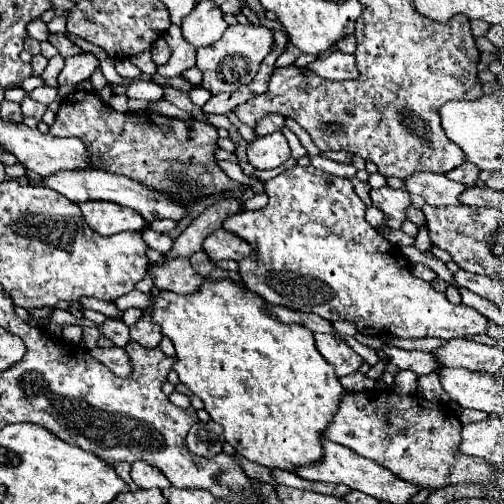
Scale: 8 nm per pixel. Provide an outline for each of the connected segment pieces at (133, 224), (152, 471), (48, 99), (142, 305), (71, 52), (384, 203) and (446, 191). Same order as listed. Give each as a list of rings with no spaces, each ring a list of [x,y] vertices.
[[[89,200],[81,204],[81,212],[91,230],[101,236],[113,236],[127,230],[141,230],[145,226],[145,220],[143,216],[139,216],[139,212],[111,202]]]
[[[133,462],[133,470],[131,470],[131,478],[137,486],[141,488],[169,488],[169,480],[165,478],[165,474],[161,470],[157,470],[155,466],[149,466],[147,462]]]
[[[39,86],[33,92],[29,92],[29,98],[35,98],[39,104],[51,104],[57,98],[57,88],[47,88],[47,86]]]
[[[133,290],[129,292],[127,296],[121,296],[119,300],[115,300],[115,306],[125,312],[129,308],[139,308],[139,310],[147,310],[149,304],[151,304],[151,298],[153,294],[145,294],[145,292],[139,292],[139,290]]]
[[[51,34],[49,36],[49,42],[59,50],[61,56],[75,56],[75,54],[81,54],[83,50],[79,46],[75,46],[65,34]]]
[[[383,186],[379,190],[371,190],[371,200],[377,210],[387,214],[387,226],[391,230],[401,228],[405,220],[405,208],[411,204],[405,190],[393,190],[389,186]]]
[[[417,172],[405,180],[411,194],[419,194],[427,204],[433,206],[461,206],[459,194],[467,188],[465,184],[449,180],[445,174]]]

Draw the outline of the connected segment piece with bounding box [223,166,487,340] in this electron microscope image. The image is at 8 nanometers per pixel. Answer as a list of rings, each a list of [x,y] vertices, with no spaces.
[[[293,166],[293,168],[285,168],[283,172],[279,172],[275,178],[271,178],[269,182],[265,182],[265,192],[269,196],[269,204],[261,210],[255,212],[237,212],[233,216],[229,216],[223,222],[223,228],[227,232],[233,232],[235,236],[239,236],[241,240],[249,242],[253,252],[251,256],[239,260],[239,274],[241,280],[247,284],[249,290],[253,290],[255,294],[259,294],[265,302],[271,304],[279,304],[285,306],[289,310],[299,310],[299,312],[313,312],[329,322],[335,320],[345,320],[345,322],[353,322],[357,326],[357,330],[361,334],[367,336],[383,336],[383,334],[391,334],[391,336],[399,336],[399,338],[441,338],[441,340],[451,340],[457,336],[473,336],[473,334],[485,334],[487,332],[487,318],[483,314],[479,314],[475,308],[465,306],[465,304],[451,304],[443,292],[437,292],[429,282],[415,278],[409,272],[409,262],[405,260],[405,256],[399,252],[397,246],[393,246],[391,242],[387,242],[367,220],[365,220],[365,204],[361,202],[361,198],[353,192],[353,184],[347,178],[339,178],[339,176],[331,176],[325,174],[313,166]]]

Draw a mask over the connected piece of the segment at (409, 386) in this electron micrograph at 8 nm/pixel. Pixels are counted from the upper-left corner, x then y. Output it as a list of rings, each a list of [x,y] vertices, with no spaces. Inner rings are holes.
[[[399,370],[395,374],[395,384],[399,386],[395,392],[403,395],[413,395],[417,389],[418,376],[411,370]]]

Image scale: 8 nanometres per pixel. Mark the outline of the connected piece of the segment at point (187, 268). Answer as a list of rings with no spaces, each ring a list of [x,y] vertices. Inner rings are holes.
[[[175,258],[165,264],[147,270],[153,276],[157,290],[169,290],[177,294],[193,294],[201,288],[203,278],[191,268],[189,258]]]

